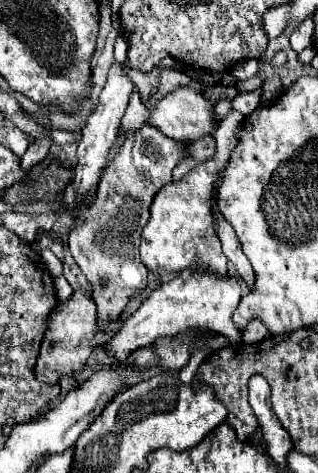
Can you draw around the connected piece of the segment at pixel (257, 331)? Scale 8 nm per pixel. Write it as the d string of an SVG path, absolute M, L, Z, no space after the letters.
M252 321L252 323L246 327L246 331L242 333L242 341L244 341L244 343L250 343L250 345L256 345L256 343L264 341L268 335L270 335L270 333L266 331L266 327L264 327L260 321Z

